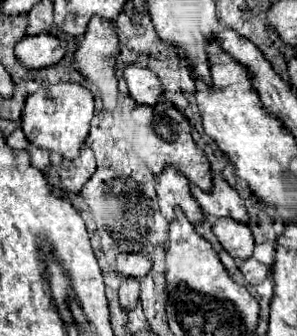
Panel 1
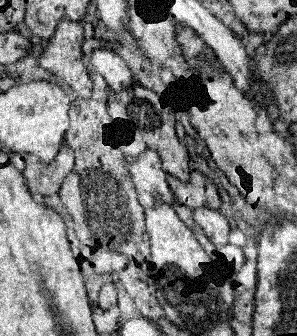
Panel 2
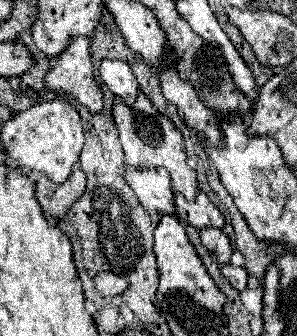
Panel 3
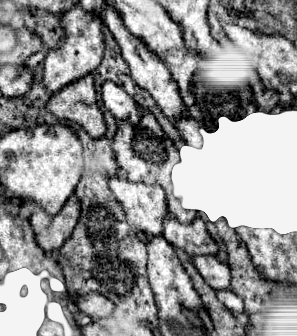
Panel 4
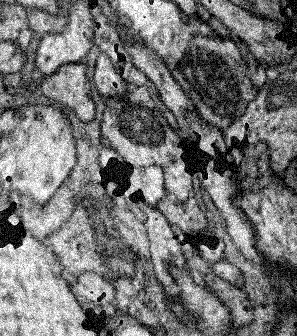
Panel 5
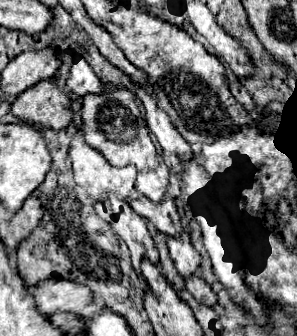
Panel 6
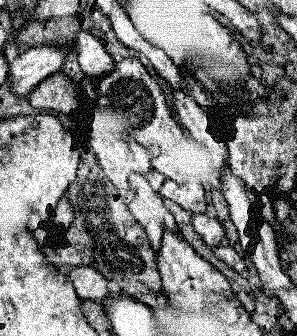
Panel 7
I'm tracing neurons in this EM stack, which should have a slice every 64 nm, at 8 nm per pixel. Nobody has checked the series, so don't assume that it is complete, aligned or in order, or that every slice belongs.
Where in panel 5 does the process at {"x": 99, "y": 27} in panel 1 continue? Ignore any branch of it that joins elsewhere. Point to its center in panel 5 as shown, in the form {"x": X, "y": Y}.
{"x": 71, "y": 87}

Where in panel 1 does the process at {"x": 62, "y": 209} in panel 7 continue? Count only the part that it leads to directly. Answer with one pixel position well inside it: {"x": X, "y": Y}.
{"x": 70, "y": 175}

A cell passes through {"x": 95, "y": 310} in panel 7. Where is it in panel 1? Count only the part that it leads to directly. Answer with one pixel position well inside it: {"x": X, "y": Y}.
{"x": 129, "y": 294}

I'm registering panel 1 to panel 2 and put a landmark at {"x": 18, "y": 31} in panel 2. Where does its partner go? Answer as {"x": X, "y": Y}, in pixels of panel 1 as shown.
{"x": 44, "y": 36}

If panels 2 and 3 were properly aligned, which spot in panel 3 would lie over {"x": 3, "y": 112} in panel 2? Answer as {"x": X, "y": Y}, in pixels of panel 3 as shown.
{"x": 22, "y": 128}

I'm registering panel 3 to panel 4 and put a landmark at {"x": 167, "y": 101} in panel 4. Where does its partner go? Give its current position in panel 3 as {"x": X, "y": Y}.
{"x": 162, "y": 77}

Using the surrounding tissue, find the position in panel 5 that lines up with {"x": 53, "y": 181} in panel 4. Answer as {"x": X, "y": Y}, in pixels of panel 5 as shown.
{"x": 47, "y": 160}

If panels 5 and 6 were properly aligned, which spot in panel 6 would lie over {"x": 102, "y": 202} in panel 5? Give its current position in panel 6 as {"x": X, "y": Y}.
{"x": 72, "y": 205}

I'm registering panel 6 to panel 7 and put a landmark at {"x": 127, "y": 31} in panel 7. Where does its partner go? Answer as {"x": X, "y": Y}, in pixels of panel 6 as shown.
{"x": 112, "y": 54}

